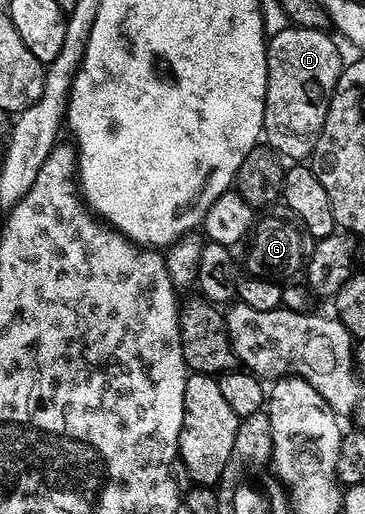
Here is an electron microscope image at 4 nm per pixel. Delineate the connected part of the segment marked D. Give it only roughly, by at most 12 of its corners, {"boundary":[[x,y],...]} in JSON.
{"boundary":[[324,30],[269,37],[262,134],[285,159],[318,144],[346,62]]}

